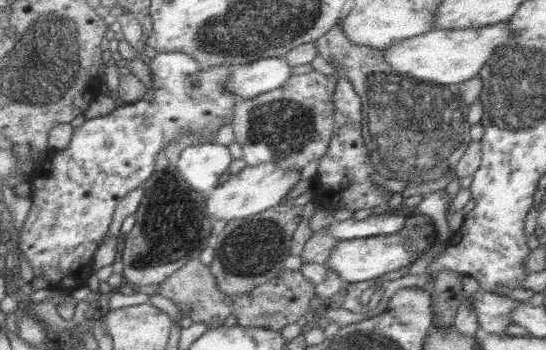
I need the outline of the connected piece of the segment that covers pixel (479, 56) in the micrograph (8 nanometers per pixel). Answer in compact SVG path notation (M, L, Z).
M508 21L486 27L468 29L440 29L432 27L426 33L396 41L381 51L384 63L388 63L398 74L411 75L442 86L459 84L476 75L484 66L494 48L502 46L512 36Z

